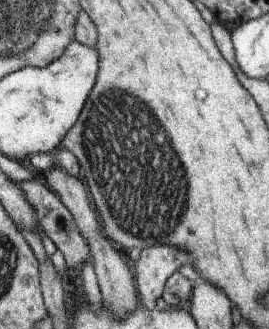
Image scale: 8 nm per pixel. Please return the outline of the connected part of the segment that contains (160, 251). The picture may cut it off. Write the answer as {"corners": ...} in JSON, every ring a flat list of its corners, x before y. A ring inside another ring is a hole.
{"corners":[[164,244,143,248,135,262,138,304,142,308,154,310,156,300,164,292,166,280,188,262,192,262,190,254,180,248,172,248]]}

